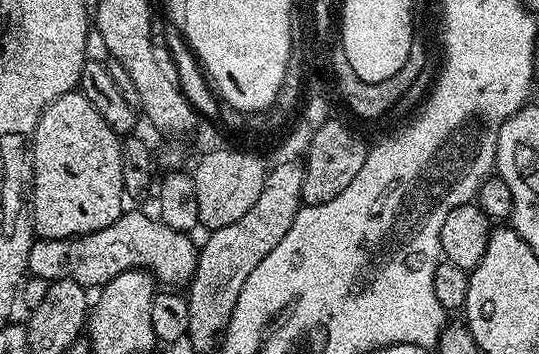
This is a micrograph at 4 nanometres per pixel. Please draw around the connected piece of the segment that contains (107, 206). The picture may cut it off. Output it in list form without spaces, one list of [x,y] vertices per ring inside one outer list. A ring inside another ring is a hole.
[[[74,90],[63,94],[57,100],[51,101],[47,107],[41,111],[41,117],[37,123],[37,128],[31,137],[33,143],[33,176],[31,172],[31,223],[34,233],[43,240],[67,240],[74,236],[80,236],[86,232],[97,232],[103,226],[111,226],[111,222],[115,222],[115,218],[119,218],[123,211],[121,200],[126,199],[125,187],[123,186],[123,166],[121,165],[121,140],[118,133],[111,130],[111,126],[107,126],[107,122],[103,122],[103,118],[99,114],[99,110],[95,110],[95,106],[87,100],[80,90]]]

